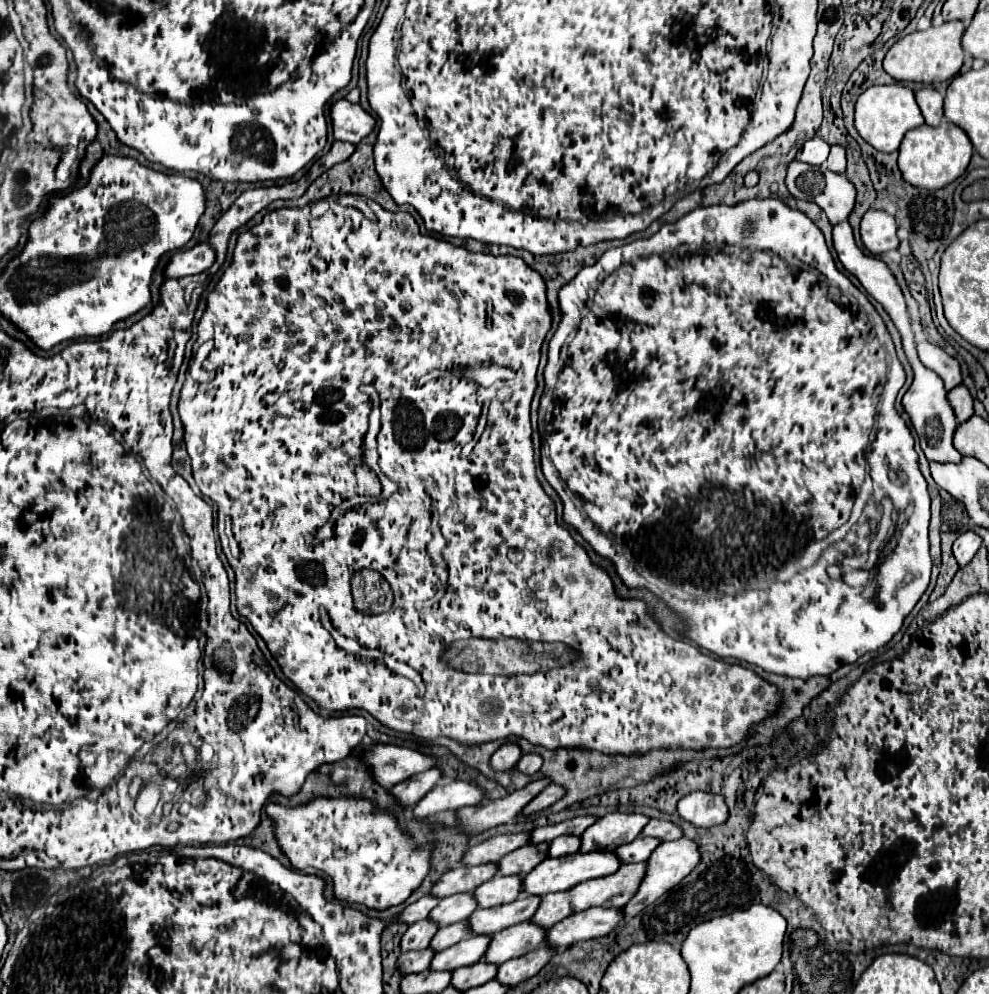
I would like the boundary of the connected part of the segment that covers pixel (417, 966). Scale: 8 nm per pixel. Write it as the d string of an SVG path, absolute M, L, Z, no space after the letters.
M423 949L423 951L409 951L409 953L401 953L399 955L399 971L405 975L411 973L423 973L429 969L431 957L435 953L431 949Z

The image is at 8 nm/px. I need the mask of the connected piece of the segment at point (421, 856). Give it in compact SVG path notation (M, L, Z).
M317 797L299 807L279 807L275 803L267 805L267 815L275 821L275 835L281 851L289 857L289 861L297 869L315 867L327 873L335 883L335 895L339 899L347 899L349 903L363 903L369 909L387 909L403 903L413 889L421 885L425 875L429 873L429 857L435 845L427 845L417 849L415 841L405 835L395 817L375 813L371 801L347 797L347 799L323 799Z

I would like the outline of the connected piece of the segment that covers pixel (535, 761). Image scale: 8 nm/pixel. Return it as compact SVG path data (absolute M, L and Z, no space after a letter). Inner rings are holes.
M521 755L521 761L515 765L515 769L525 773L525 775L537 773L539 767L541 767L541 757L539 755Z

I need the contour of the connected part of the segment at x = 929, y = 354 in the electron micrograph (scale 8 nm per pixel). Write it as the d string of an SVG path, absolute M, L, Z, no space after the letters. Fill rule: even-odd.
M919 341L917 343L917 353L919 353L921 363L927 369L935 371L943 379L947 389L953 389L955 385L961 383L961 369L959 369L957 359L947 355L941 347L937 347L929 341Z

